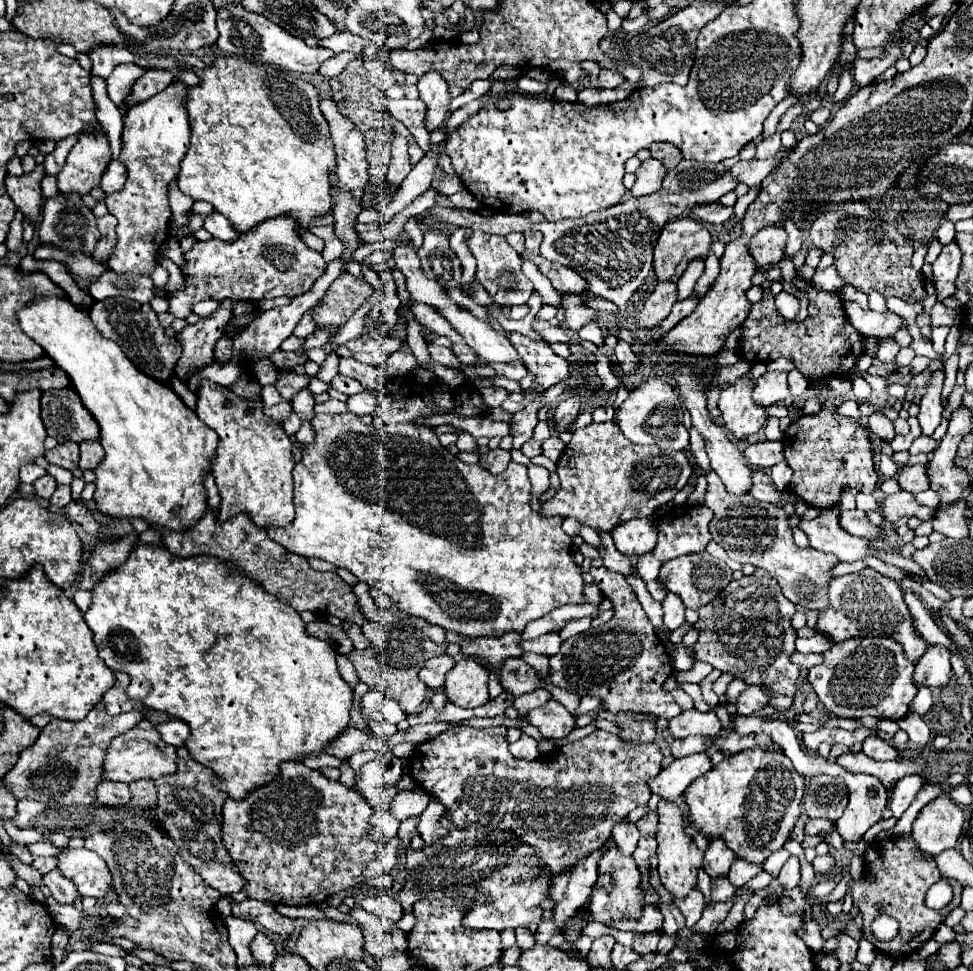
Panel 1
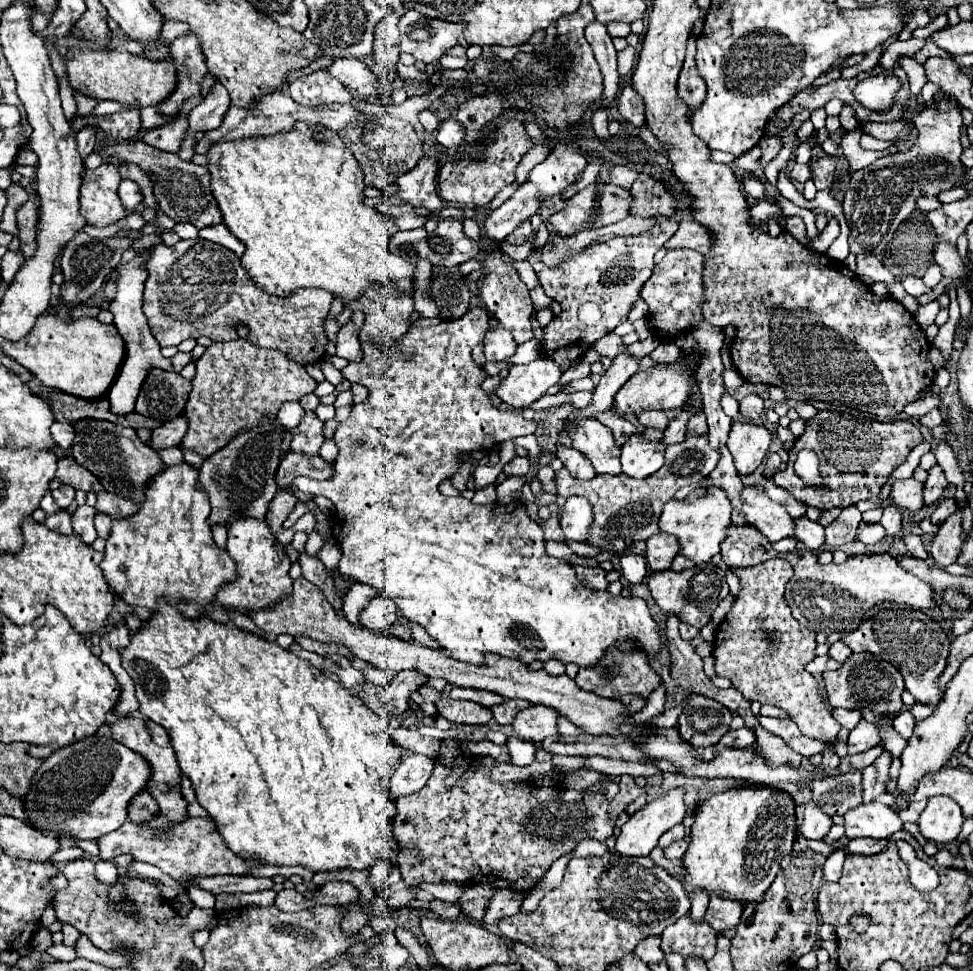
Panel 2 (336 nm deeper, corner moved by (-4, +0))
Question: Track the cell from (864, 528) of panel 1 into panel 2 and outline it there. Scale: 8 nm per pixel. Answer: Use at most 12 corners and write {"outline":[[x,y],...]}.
{"outline":[[915,534],[905,536],[911,556],[925,560],[929,556],[923,540]]}

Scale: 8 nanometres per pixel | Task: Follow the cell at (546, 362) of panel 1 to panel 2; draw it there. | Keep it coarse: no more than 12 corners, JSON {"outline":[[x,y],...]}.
{"outline":[[599,420],[567,428],[597,474],[621,474],[619,448]]}

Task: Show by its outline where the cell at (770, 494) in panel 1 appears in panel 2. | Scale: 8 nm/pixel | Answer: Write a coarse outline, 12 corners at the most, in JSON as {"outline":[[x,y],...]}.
{"outline":[[795,520],[797,538],[817,552],[825,544],[823,526],[807,520]]}

